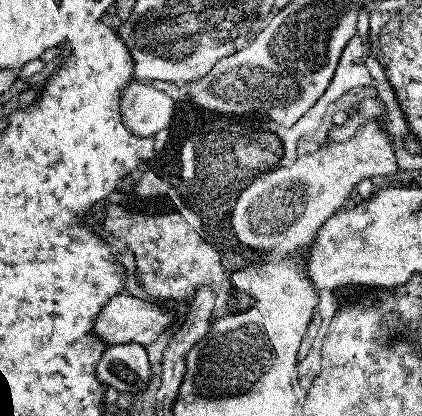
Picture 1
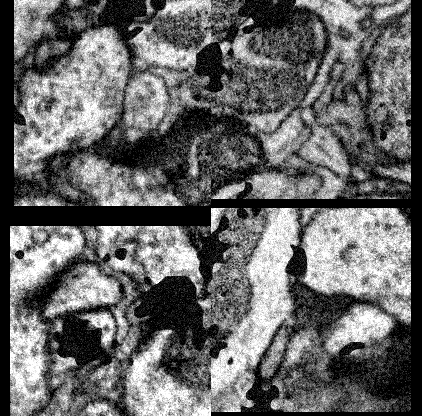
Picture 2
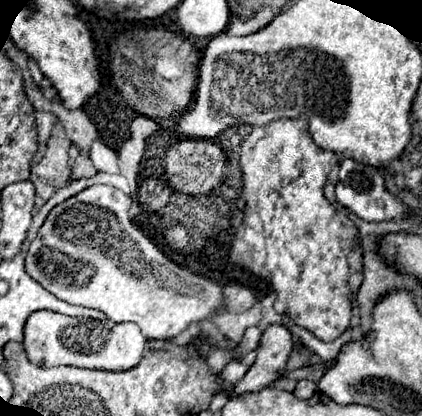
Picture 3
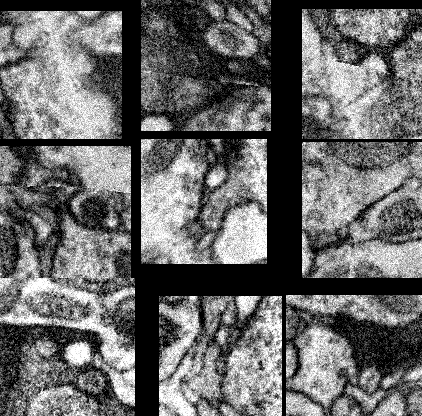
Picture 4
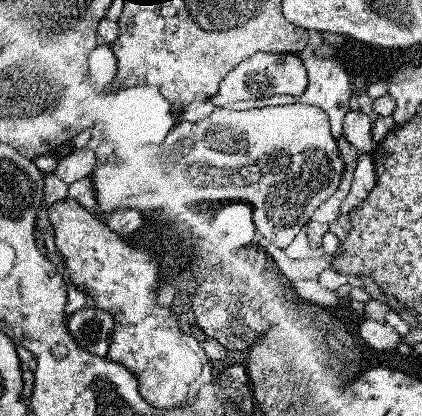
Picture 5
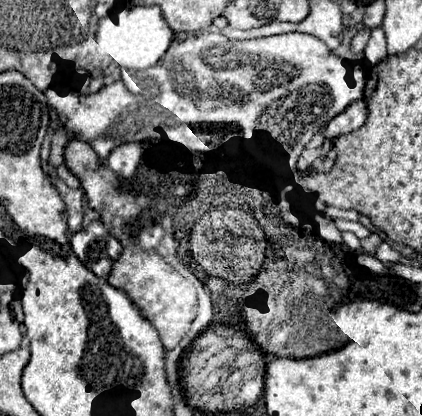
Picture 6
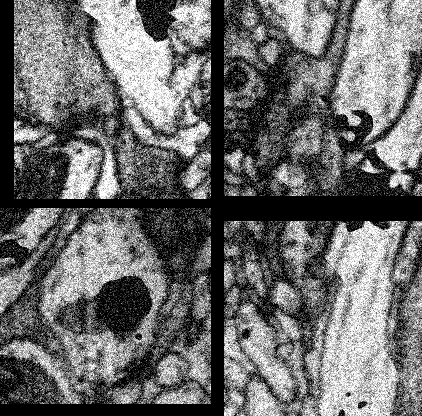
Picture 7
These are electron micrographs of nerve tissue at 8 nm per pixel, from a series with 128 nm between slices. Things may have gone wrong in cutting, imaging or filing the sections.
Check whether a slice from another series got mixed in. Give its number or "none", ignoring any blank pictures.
7

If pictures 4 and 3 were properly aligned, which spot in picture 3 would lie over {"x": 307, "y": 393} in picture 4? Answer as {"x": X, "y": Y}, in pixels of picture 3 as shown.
{"x": 33, "y": 287}

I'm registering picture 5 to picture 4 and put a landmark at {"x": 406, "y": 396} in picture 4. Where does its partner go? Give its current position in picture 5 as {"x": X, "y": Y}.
{"x": 415, "y": 115}

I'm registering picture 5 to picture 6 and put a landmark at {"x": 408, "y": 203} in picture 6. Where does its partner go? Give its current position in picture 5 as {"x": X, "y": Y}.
{"x": 417, "y": 271}

